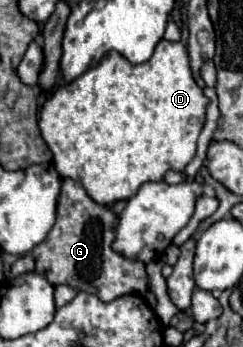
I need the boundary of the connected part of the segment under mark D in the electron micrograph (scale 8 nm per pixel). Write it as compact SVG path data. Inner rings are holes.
M162 39L146 63L134 65L112 51L96 67L88 69L72 83L58 87L40 111L40 131L54 155L58 173L82 183L96 203L112 205L120 199L134 197L138 187L146 181L162 181L164 173L170 169L182 171L196 155L196 141L204 125L208 103L188 69L186 47Z

